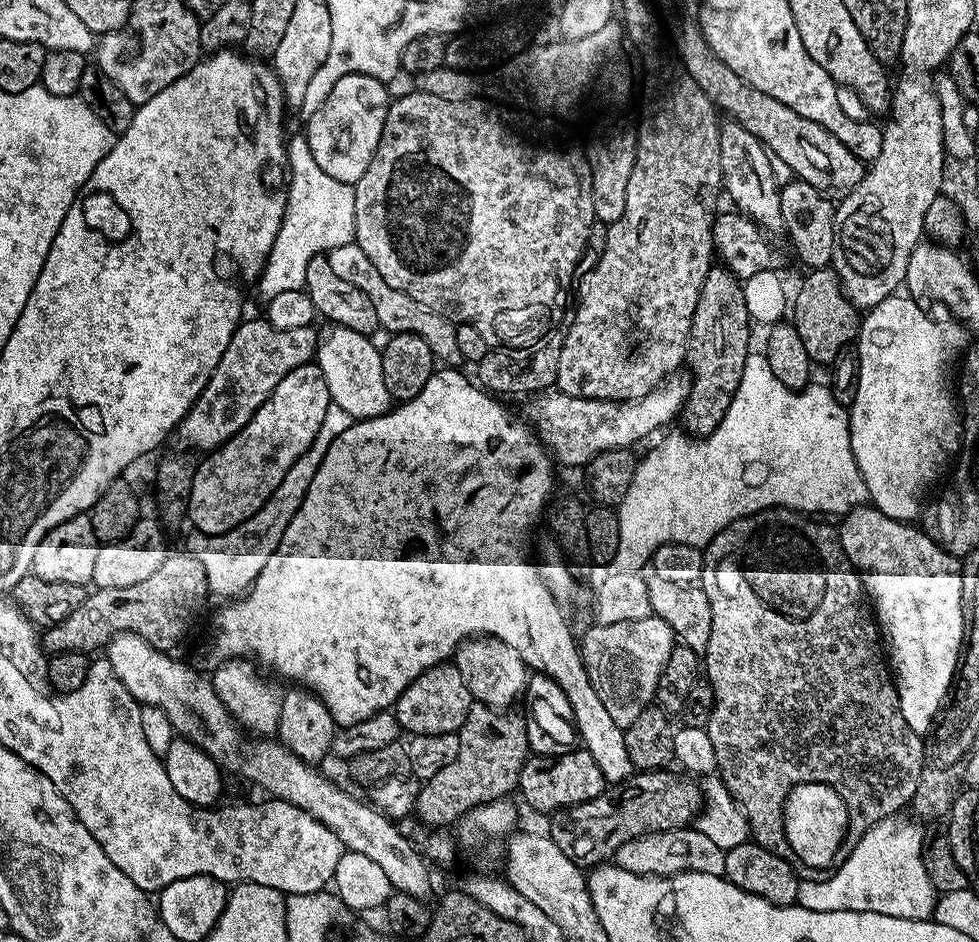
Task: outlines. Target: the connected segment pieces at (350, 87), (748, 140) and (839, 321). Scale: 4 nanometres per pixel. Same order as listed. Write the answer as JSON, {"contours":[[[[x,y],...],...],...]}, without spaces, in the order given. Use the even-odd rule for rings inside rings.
{"contours":[[[[346,74],[346,78],[338,78],[338,82],[334,82],[322,106],[307,117],[311,163],[330,174],[330,178],[338,178],[338,182],[354,186],[362,174],[366,174],[366,166],[370,166],[370,158],[374,158],[374,150],[378,150],[388,113],[390,95],[384,88],[387,87],[383,80],[362,74]]],[[[731,118],[725,121],[720,124],[720,174],[723,191],[737,204],[733,205],[743,215],[750,217],[769,233],[779,233],[784,227],[780,209],[782,184],[781,181],[776,181],[776,172],[772,169],[773,157],[764,147],[764,143],[754,134],[750,134],[750,130],[746,130],[746,126]]],[[[813,268],[807,275],[796,296],[794,292],[790,304],[790,323],[798,330],[798,338],[802,338],[802,346],[806,346],[806,354],[813,365],[828,366],[835,361],[842,349],[849,347],[857,339],[861,317],[857,308],[846,298],[835,268]]]]}

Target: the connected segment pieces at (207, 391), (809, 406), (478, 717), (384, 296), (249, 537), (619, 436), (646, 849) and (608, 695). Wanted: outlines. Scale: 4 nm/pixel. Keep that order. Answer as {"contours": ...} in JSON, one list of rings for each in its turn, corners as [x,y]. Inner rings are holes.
{"contours":[[[[267,319],[247,320],[236,325],[234,334],[230,338],[230,346],[226,346],[226,354],[222,354],[218,366],[212,372],[210,382],[189,408],[184,419],[176,425],[174,436],[175,439],[180,439],[180,444],[184,447],[181,449],[201,448],[201,453],[207,454],[226,443],[235,432],[242,430],[246,422],[250,422],[258,406],[262,406],[262,402],[271,398],[274,386],[278,386],[278,382],[282,382],[282,378],[290,374],[290,370],[309,363],[315,357],[318,336],[317,333],[312,333],[311,327],[298,330],[274,330],[274,326],[270,326]]],[[[749,351],[746,366],[742,366],[742,382],[738,382],[738,390],[730,402],[730,410],[726,410],[726,418],[711,434],[703,438],[693,438],[683,431],[669,431],[661,444],[656,444],[645,456],[639,457],[634,474],[634,482],[630,482],[630,490],[626,490],[626,498],[615,509],[618,518],[618,554],[614,554],[610,568],[613,572],[640,572],[649,567],[652,555],[663,544],[694,544],[707,546],[723,528],[730,526],[735,520],[743,516],[752,516],[756,512],[764,512],[768,508],[787,508],[796,514],[812,514],[808,512],[825,512],[828,516],[843,517],[854,508],[859,508],[868,500],[866,482],[856,465],[854,450],[850,442],[850,426],[848,425],[849,409],[844,408],[834,398],[831,387],[827,383],[809,383],[808,387],[793,390],[786,387],[782,381],[770,370],[767,355]]],[[[473,703],[472,709],[466,714],[466,722],[460,727],[458,733],[460,745],[454,762],[442,766],[438,774],[434,774],[429,780],[423,781],[420,793],[416,799],[415,815],[420,816],[424,824],[436,824],[432,826],[444,826],[440,824],[455,825],[460,817],[464,816],[472,808],[483,804],[489,804],[495,800],[511,797],[517,791],[522,766],[530,755],[528,747],[528,725],[523,715],[515,716],[512,710],[493,710],[482,703]]],[[[353,242],[346,246],[338,246],[326,255],[330,262],[330,270],[334,270],[334,274],[338,274],[342,282],[350,282],[350,286],[358,286],[358,290],[366,294],[366,298],[370,300],[370,306],[374,306],[374,314],[380,316],[383,331],[386,330],[385,333],[411,334],[422,338],[422,342],[430,346],[433,357],[437,361],[442,360],[440,362],[449,367],[459,367],[463,363],[455,323],[447,317],[438,315],[434,310],[414,302],[414,298],[402,294],[402,290],[394,290],[394,286],[390,286],[386,278],[382,278],[382,274],[374,270],[374,262],[366,258],[362,246]]],[[[329,404],[326,418],[322,418],[322,426],[318,426],[314,442],[310,442],[306,454],[302,454],[302,458],[298,458],[298,462],[294,462],[294,466],[286,470],[286,478],[282,478],[278,490],[274,490],[274,494],[262,506],[262,510],[258,510],[250,519],[244,520],[223,536],[193,535],[190,551],[206,569],[208,591],[213,597],[240,598],[252,587],[258,574],[262,574],[262,566],[266,566],[270,554],[278,550],[278,542],[282,542],[282,534],[286,534],[290,518],[294,518],[294,514],[302,506],[306,490],[310,490],[310,482],[314,482],[314,474],[322,458],[326,458],[326,450],[330,450],[330,442],[334,442],[334,438],[338,438],[338,434],[342,434],[342,430],[349,428],[352,423],[354,417],[346,414],[342,406]]],[[[677,370],[650,394],[637,396],[634,400],[591,400],[559,390],[548,390],[533,399],[537,400],[529,406],[527,419],[557,465],[579,469],[606,450],[632,448],[651,432],[664,427],[667,429],[667,424],[681,415],[689,383],[689,377]]],[[[695,826],[675,828],[673,832],[659,832],[649,836],[639,836],[622,846],[618,846],[614,863],[622,870],[630,870],[630,874],[639,876],[677,876],[679,872],[701,872],[702,874],[724,875],[724,853],[721,848],[714,846],[706,834],[702,834]]],[[[654,615],[638,618],[638,622],[593,623],[591,627],[579,637],[580,656],[602,706],[619,728],[626,729],[655,701],[658,678],[678,644],[676,635]]]]}

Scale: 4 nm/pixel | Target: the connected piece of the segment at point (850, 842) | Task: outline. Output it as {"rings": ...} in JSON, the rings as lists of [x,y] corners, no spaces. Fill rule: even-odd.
{"rings":[[[816,782],[810,784],[796,784],[788,789],[792,794],[788,804],[788,828],[784,828],[780,834],[784,838],[786,850],[792,850],[793,867],[821,866],[820,864],[832,863],[838,866],[858,846],[860,839],[856,832],[848,826],[848,806],[845,795],[836,788],[827,791],[819,788]],[[824,820],[828,823],[828,832],[824,829]]]}

